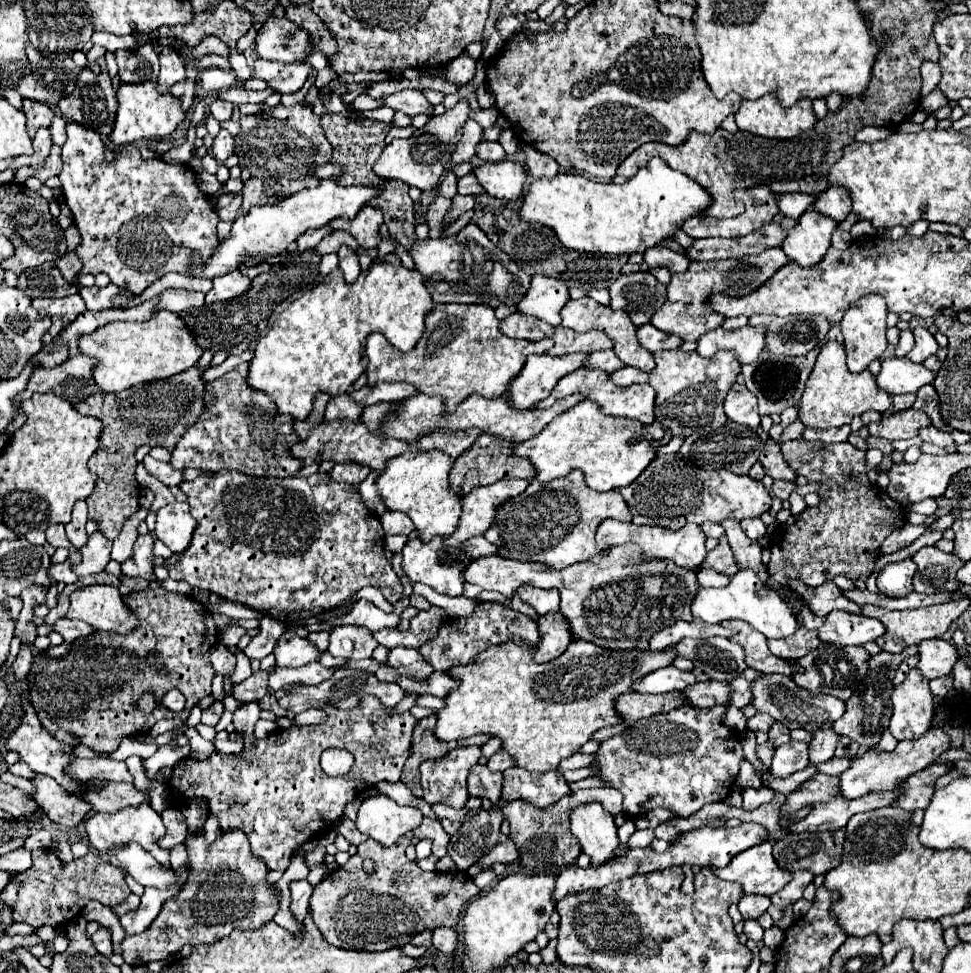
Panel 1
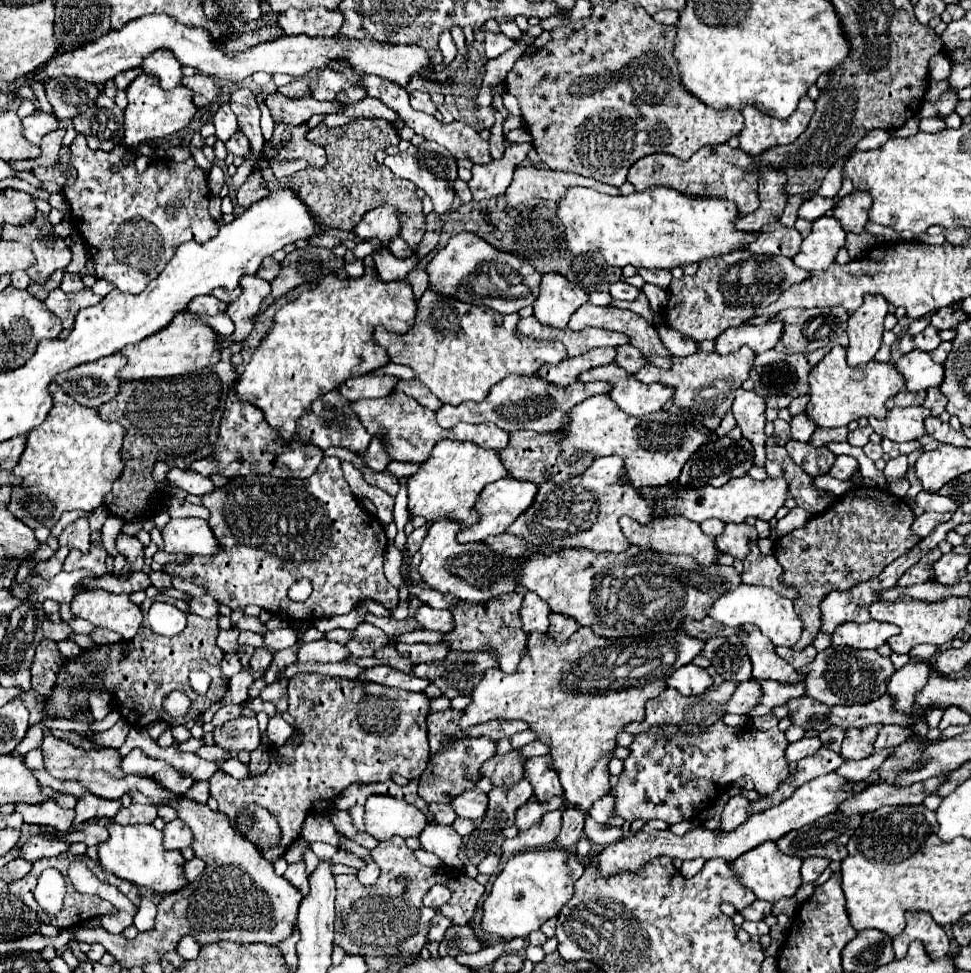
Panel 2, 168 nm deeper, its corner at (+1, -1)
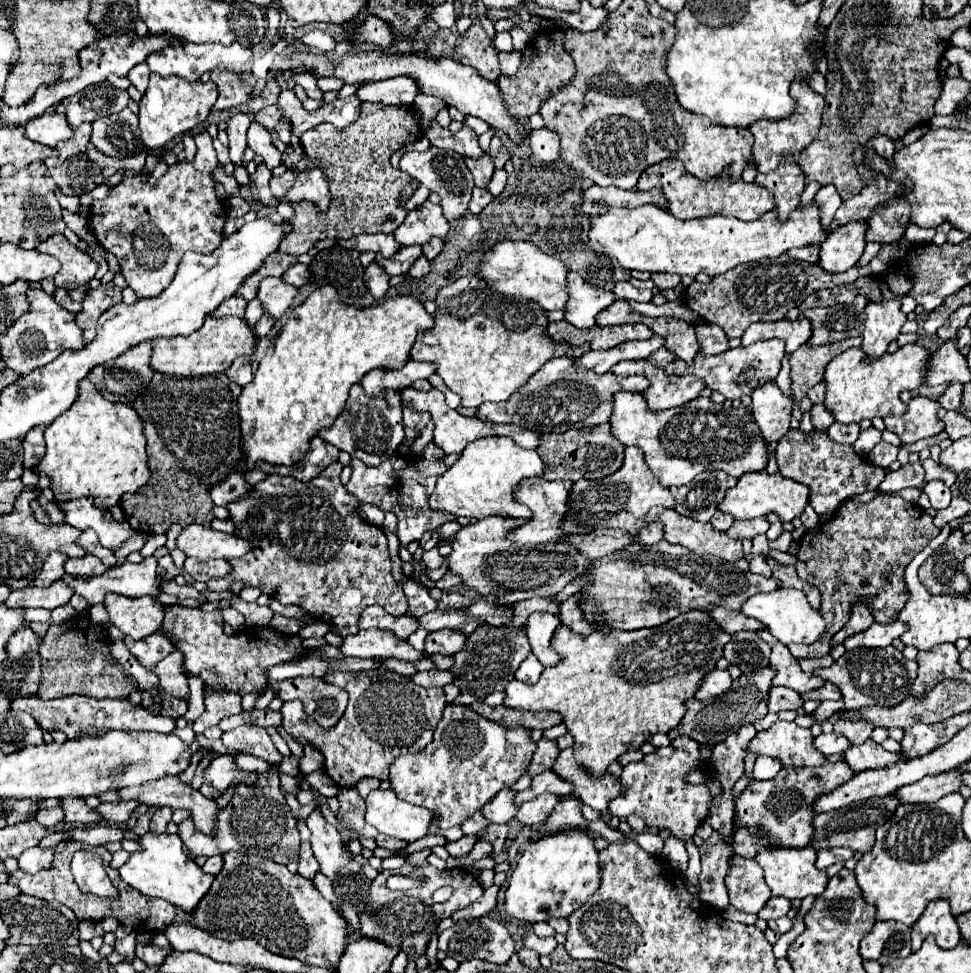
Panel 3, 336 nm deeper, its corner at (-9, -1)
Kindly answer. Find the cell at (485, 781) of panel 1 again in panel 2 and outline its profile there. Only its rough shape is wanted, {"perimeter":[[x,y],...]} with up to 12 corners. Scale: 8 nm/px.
{"perimeter":[[516,749],[494,755],[482,777],[496,787],[514,787],[522,779],[524,759]]}

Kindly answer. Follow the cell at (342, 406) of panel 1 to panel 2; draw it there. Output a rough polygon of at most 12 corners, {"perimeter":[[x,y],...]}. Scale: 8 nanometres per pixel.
{"perimeter":[[362,375],[338,391],[348,401],[386,397],[396,377]]}

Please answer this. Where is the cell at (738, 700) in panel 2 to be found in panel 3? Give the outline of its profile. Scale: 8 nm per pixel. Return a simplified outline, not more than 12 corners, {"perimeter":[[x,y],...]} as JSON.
{"perimeter":[[772,687],[770,713],[798,711],[802,697],[784,687]]}

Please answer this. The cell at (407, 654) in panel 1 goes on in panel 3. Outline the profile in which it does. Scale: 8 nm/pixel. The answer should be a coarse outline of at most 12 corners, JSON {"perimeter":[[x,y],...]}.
{"perimeter":[[456,629],[432,631],[426,637],[430,655],[454,655],[468,635]]}

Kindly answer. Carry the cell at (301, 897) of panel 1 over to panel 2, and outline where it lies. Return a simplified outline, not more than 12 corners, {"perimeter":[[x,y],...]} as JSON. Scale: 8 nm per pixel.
{"perimeter":[[304,863],[290,865],[284,879],[290,881],[302,895],[310,893]]}

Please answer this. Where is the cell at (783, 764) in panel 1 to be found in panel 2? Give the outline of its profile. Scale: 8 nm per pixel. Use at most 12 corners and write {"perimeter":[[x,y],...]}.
{"perimeter":[[818,737],[790,743],[784,755],[786,761],[798,763],[822,747]]}

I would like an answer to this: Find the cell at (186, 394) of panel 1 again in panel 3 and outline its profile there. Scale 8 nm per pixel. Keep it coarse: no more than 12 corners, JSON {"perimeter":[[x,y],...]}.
{"perimeter":[[154,373],[132,405],[152,479],[134,531],[212,525],[208,487],[242,459],[226,373]]}

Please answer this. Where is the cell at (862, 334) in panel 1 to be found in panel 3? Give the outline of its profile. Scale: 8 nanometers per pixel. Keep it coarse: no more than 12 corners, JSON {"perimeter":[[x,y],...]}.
{"perimeter":[[898,299],[868,303],[862,349],[886,353],[906,315]]}

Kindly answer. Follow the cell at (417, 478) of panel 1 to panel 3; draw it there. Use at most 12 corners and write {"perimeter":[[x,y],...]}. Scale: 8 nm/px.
{"perimeter":[[510,437],[472,441],[438,479],[434,511],[522,517],[514,499],[542,477],[536,449]]}

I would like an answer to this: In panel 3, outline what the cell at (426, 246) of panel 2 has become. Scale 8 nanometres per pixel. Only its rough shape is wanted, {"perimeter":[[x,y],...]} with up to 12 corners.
{"perimeter":[[422,255],[412,271],[410,277],[422,279],[430,273],[430,261]]}

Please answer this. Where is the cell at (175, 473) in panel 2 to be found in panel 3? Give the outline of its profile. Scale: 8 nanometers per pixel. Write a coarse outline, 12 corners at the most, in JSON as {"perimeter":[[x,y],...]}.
{"perimeter":[[234,471],[210,489],[214,505],[228,505],[252,487]]}

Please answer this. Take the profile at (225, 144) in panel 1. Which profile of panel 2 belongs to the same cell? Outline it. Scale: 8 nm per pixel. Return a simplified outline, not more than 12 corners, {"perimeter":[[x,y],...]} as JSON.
{"perimeter":[[236,131],[224,145],[234,157],[246,157],[250,143]]}

